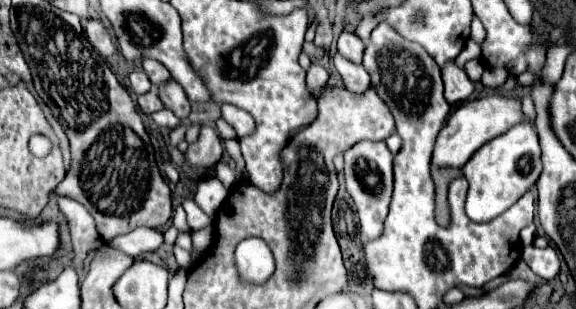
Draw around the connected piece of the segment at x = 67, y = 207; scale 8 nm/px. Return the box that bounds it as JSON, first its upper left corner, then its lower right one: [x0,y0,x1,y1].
[58,196,104,268]

